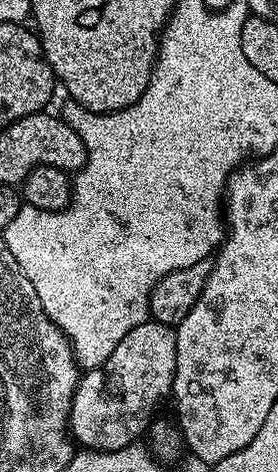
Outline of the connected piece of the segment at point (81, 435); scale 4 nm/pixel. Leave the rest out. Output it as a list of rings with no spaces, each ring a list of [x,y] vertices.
[[[150,318],[135,326],[131,335],[111,350],[105,364],[88,369],[78,379],[69,411],[72,439],[82,449],[94,452],[114,452],[138,443],[158,415],[157,407],[170,399],[176,357],[177,334],[170,325]]]

